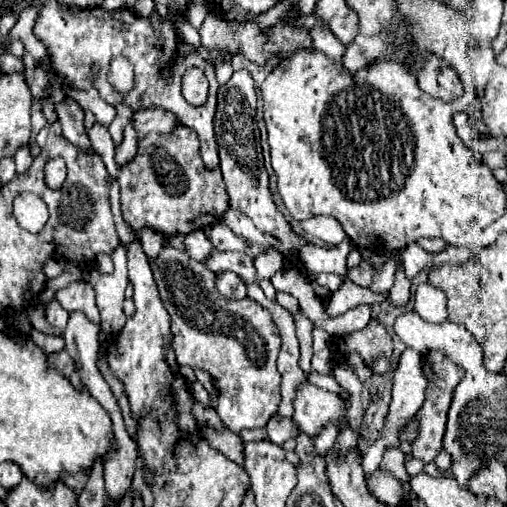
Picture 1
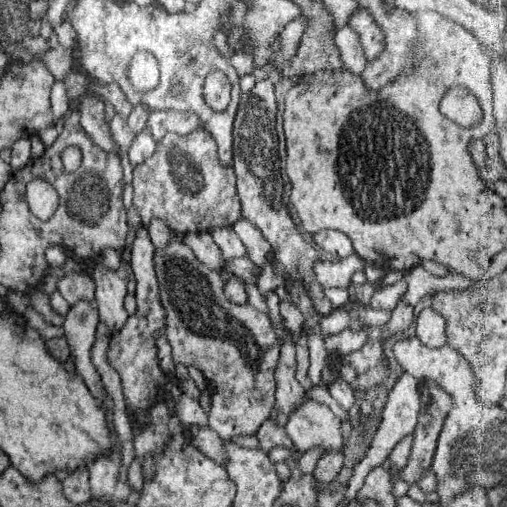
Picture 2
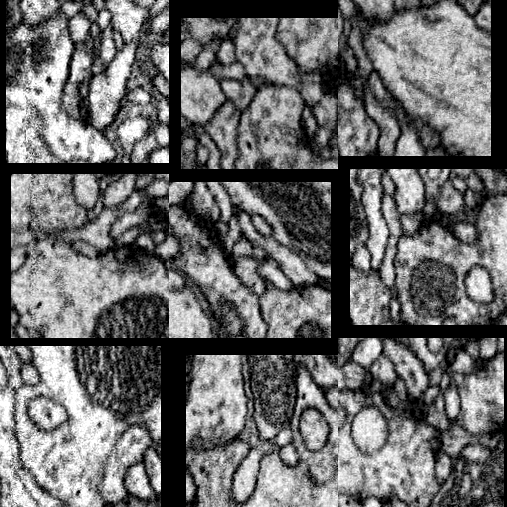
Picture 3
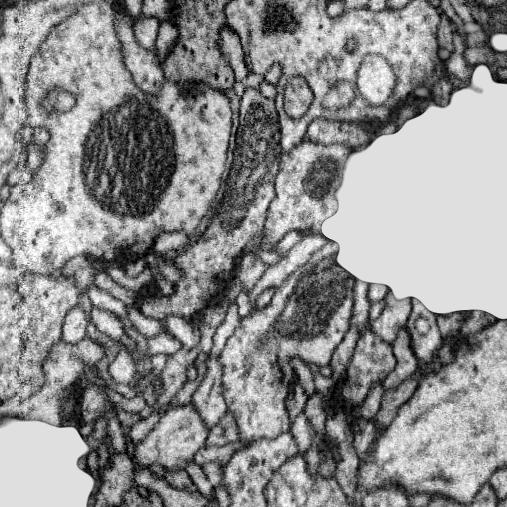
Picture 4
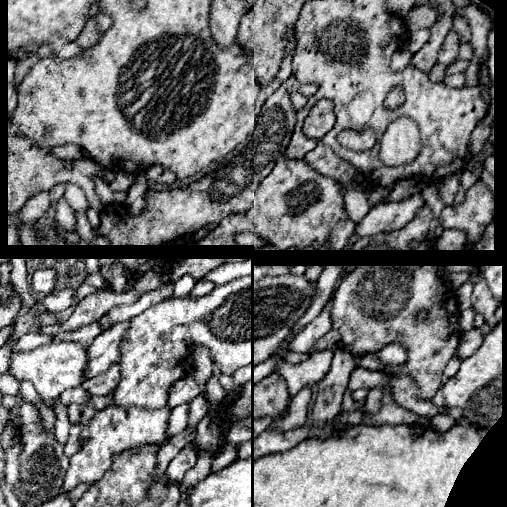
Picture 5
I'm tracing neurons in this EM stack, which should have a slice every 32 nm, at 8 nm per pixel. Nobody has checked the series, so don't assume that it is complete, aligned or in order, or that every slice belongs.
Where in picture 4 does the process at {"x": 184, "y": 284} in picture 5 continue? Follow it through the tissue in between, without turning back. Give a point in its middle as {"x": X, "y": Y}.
{"x": 244, "y": 307}

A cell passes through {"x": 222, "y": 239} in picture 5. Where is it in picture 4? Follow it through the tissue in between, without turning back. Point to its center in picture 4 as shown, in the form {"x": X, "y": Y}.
{"x": 318, "y": 187}

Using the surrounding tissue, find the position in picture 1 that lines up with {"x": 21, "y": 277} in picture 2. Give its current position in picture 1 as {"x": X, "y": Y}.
{"x": 17, "y": 293}

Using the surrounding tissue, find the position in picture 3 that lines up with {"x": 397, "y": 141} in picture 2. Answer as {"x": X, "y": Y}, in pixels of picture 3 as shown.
{"x": 106, "y": 379}

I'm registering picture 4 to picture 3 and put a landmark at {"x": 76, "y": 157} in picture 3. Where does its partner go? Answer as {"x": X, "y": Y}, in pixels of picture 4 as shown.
{"x": 69, "y": 343}

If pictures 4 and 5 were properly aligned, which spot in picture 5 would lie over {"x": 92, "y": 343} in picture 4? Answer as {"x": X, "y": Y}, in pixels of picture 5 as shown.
{"x": 44, "y": 227}

